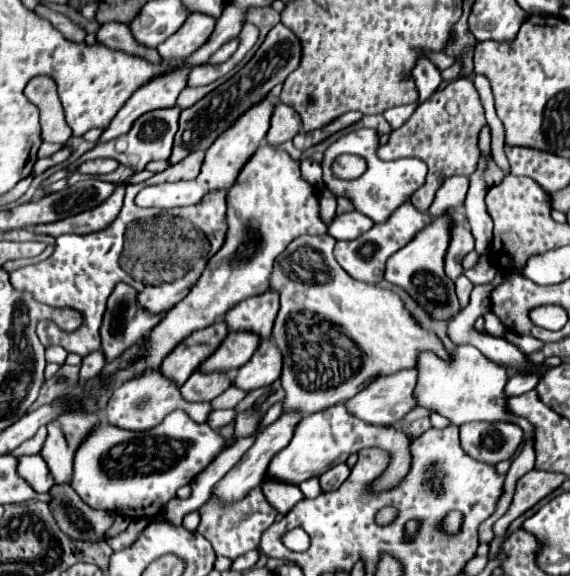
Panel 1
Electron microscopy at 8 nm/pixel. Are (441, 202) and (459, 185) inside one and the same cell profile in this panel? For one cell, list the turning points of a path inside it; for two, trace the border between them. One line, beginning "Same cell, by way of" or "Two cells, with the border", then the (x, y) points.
Same cell, by way of (452, 196)

